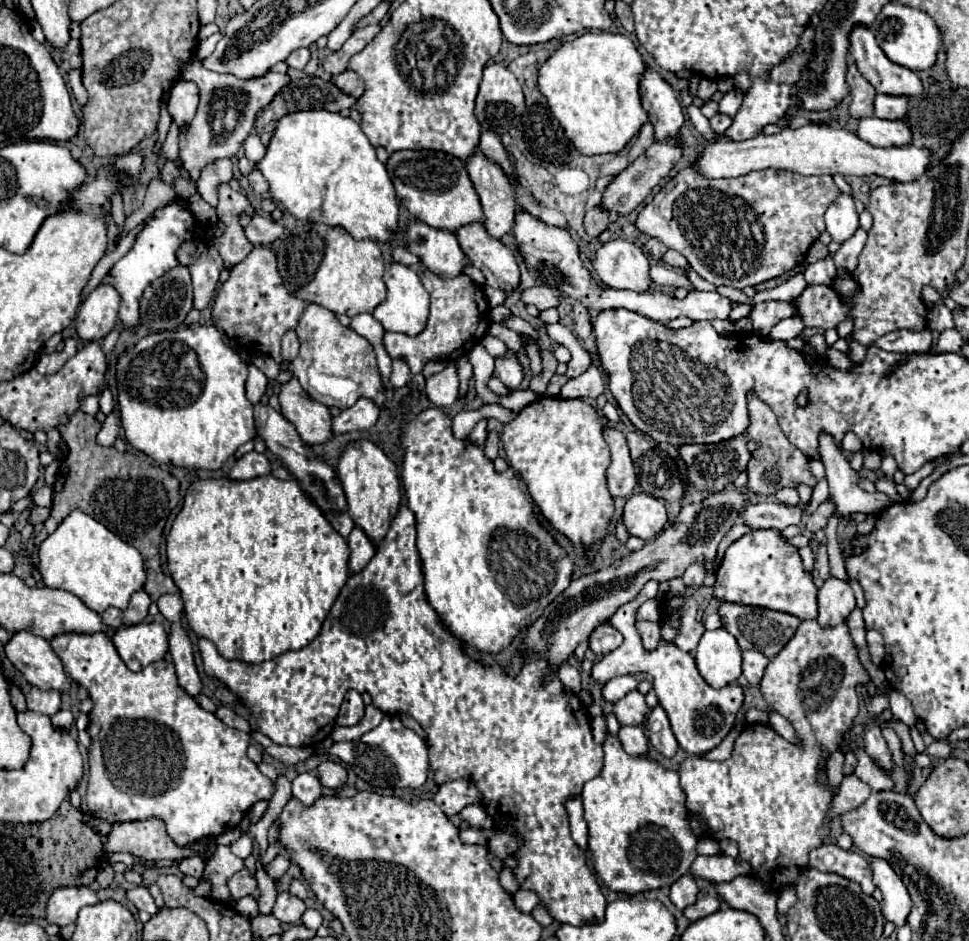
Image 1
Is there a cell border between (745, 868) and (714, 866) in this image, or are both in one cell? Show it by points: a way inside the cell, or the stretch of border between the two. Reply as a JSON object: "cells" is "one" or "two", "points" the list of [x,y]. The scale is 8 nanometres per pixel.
{"cells":"one","points":[[719,872]]}

